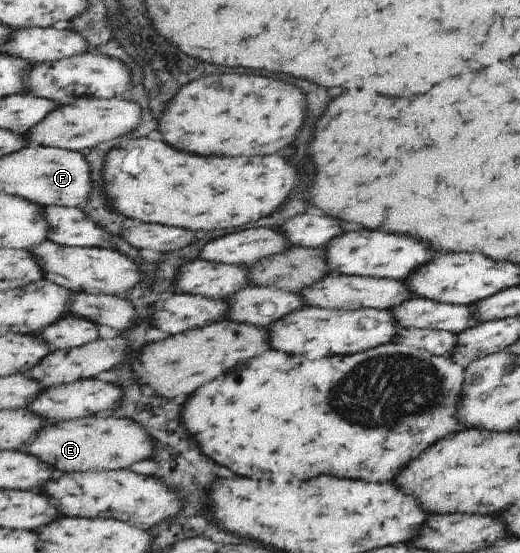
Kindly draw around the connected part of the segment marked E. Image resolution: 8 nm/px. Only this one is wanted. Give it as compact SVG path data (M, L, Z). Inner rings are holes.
M113 414L95 415L79 420L49 421L47 428L23 448L37 458L43 458L59 473L85 472L85 470L119 470L133 462L147 460L153 454L153 442L143 426L129 418L114 417Z

